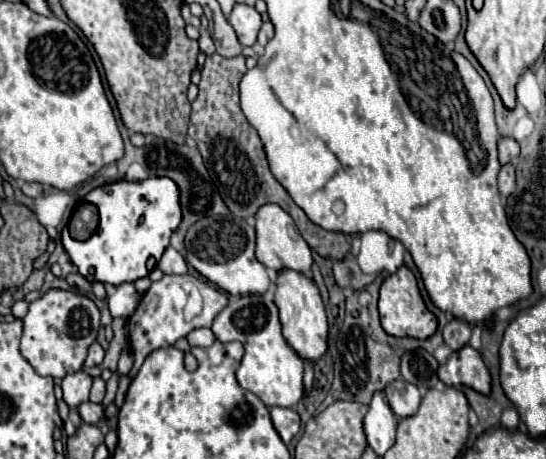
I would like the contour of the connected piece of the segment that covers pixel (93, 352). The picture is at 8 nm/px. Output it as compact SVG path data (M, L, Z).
M94 342L94 344L88 348L86 366L88 366L88 368L92 368L92 366L98 366L98 364L102 364L102 360L104 360L104 348L102 348L98 342Z

